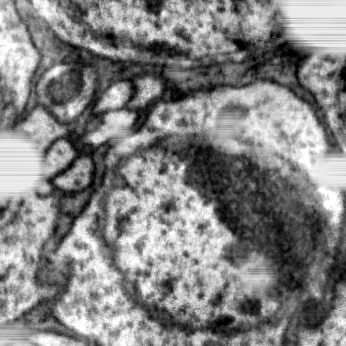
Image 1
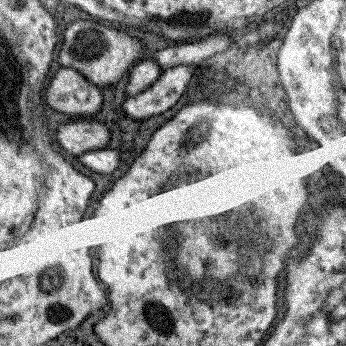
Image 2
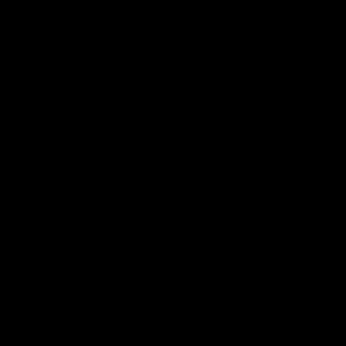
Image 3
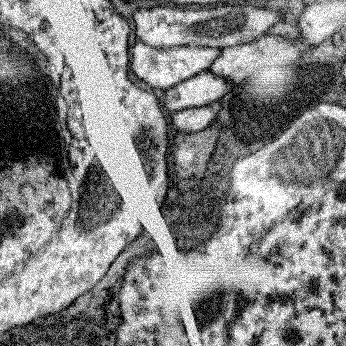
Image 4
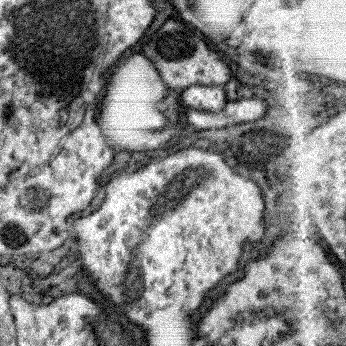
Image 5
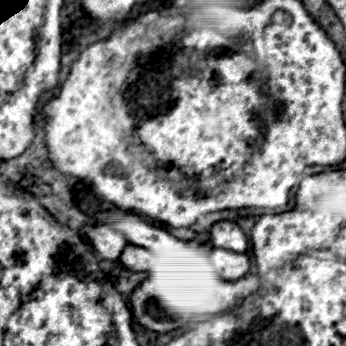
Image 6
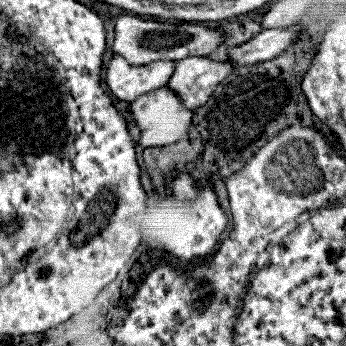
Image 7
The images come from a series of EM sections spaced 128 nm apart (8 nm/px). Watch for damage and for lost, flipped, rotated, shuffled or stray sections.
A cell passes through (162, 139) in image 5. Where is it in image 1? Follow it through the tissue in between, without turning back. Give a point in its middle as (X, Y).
(73, 180)

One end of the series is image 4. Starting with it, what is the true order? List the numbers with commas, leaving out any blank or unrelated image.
4, 7, 5, 2, 6, 1

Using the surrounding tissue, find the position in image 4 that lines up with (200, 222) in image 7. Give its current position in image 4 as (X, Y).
(205, 220)

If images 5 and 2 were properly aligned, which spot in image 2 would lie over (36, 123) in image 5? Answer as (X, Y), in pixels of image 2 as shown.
(20, 176)

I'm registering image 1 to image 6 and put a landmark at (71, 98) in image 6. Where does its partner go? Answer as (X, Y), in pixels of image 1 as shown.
(297, 148)

